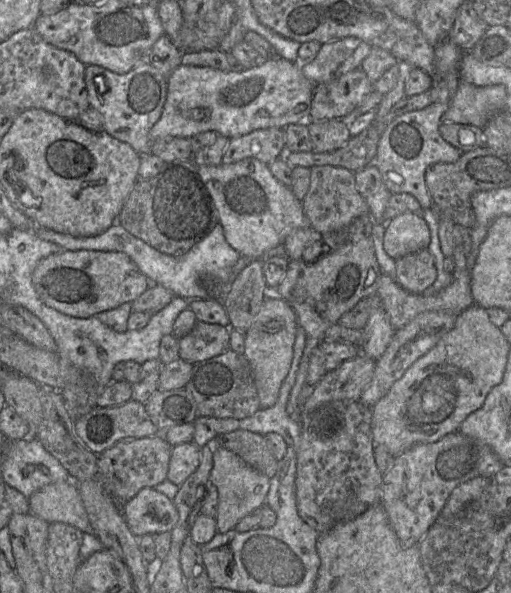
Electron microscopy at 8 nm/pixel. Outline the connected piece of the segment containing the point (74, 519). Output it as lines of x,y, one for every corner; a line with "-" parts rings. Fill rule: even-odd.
72,480
46,485
33,493
28,502
30,512
48,523
61,522
93,534
82,498

